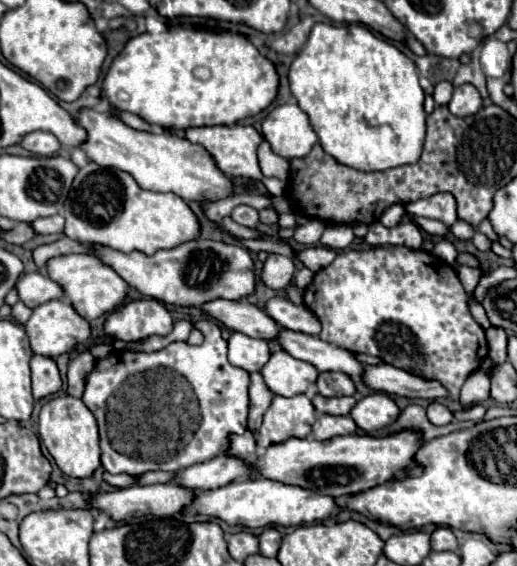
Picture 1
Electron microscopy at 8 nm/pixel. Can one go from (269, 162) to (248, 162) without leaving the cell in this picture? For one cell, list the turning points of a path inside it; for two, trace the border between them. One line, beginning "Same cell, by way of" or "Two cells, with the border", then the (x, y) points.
Two cells, with the border (264, 141), (257, 150), (262, 175), (267, 178), (287, 181)

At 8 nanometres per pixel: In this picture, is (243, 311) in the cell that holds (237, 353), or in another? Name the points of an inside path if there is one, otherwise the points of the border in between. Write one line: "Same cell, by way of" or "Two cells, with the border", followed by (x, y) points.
Two cells, with the border (232, 332), (245, 333), (246, 335), (249, 335), (253, 338), (264, 339), (264, 341), (267, 341), (271, 344)

